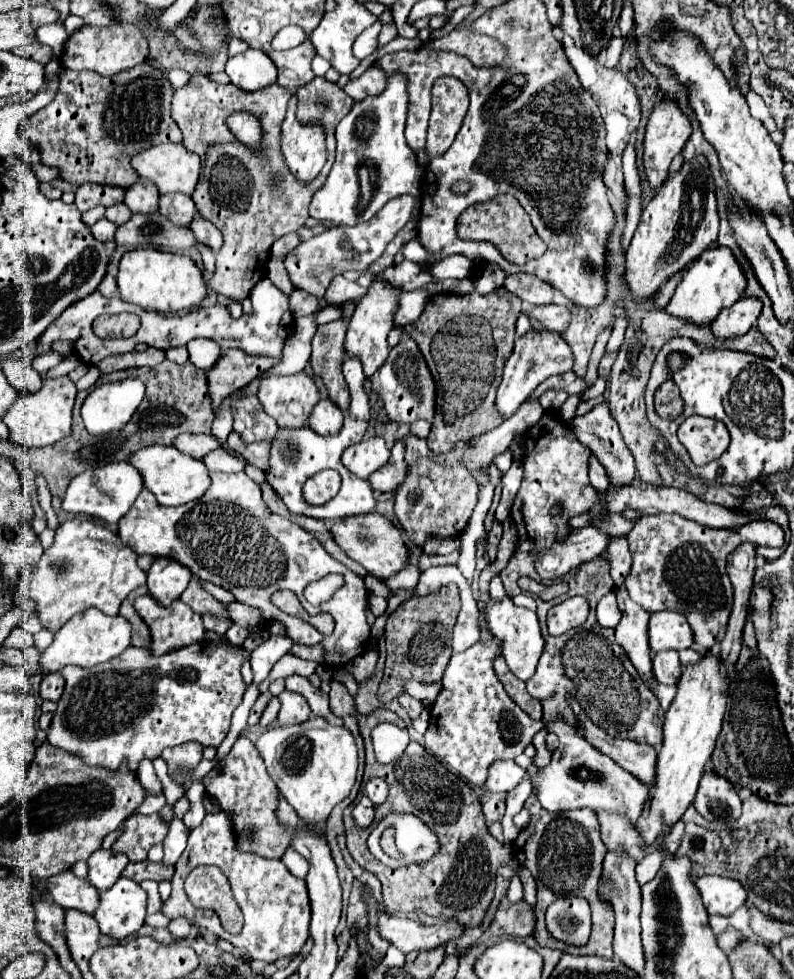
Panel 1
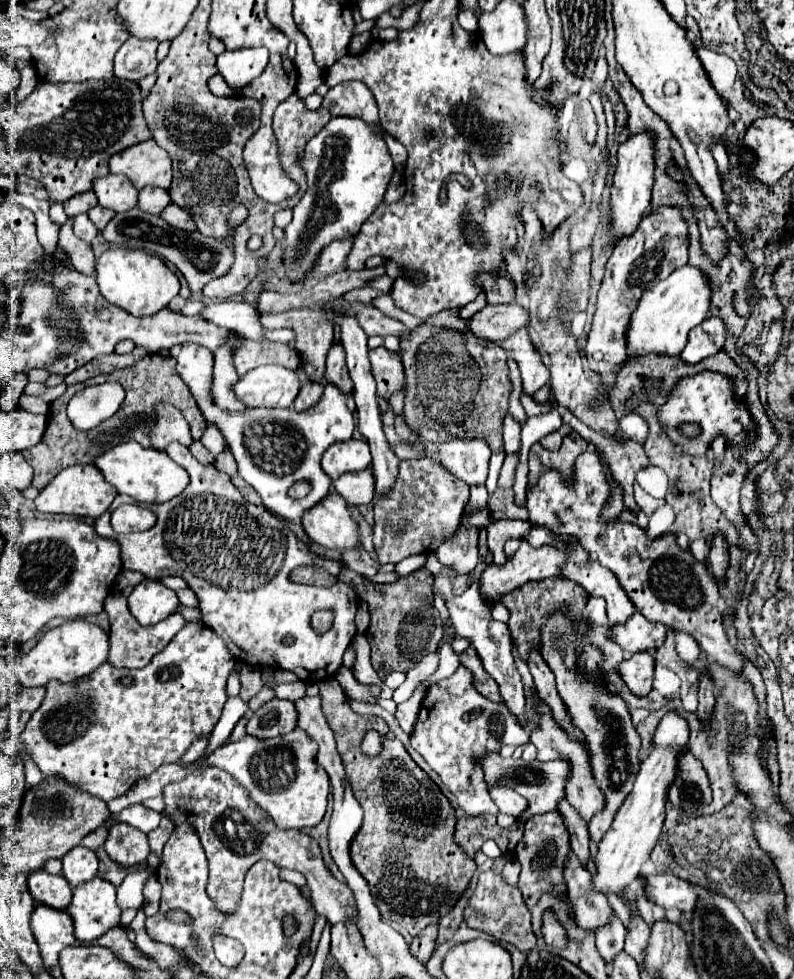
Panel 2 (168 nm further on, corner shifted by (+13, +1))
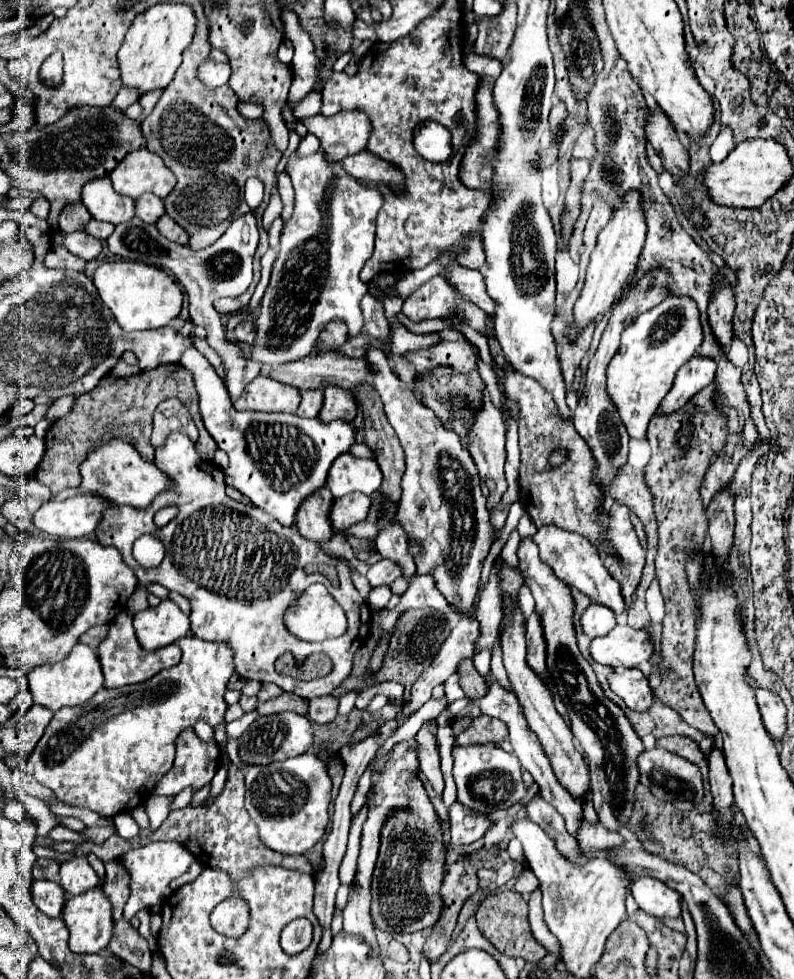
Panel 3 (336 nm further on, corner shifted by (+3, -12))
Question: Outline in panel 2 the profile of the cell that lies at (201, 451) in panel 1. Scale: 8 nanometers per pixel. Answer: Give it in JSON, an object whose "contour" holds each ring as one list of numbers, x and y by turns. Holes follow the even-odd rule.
{"contour":[[157,402,155,410,157,410,157,420,151,430,153,448,163,450,173,440,181,442,183,446,191,446,193,438,183,414,169,402]]}

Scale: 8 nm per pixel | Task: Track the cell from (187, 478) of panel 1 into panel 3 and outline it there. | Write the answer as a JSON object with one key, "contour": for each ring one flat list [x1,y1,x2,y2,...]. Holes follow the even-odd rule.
{"contour":[[113,439,95,449,93,453,89,453,81,465,81,477,83,483,79,489,67,489,63,493,57,493,55,499,71,497,77,491,95,491,117,505,131,505,137,509,145,509,155,501,155,495,161,495,163,491,171,489,171,479,161,469,157,469,155,463,147,463,131,443,119,439]]}

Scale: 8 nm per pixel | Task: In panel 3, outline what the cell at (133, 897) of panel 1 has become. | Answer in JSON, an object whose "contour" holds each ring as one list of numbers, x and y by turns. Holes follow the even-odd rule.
{"contour":[[101,887,77,897,67,897,63,921,71,933,69,947,73,953,99,953,113,935,111,901]]}

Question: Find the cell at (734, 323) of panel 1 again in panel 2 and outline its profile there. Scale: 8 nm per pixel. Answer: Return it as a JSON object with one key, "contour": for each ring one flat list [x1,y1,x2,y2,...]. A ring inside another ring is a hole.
{"contour":[[707,318,689,332,689,342,681,352,681,360,685,364,697,364,707,356,717,354,723,342,725,342,725,326,721,326,717,318]]}

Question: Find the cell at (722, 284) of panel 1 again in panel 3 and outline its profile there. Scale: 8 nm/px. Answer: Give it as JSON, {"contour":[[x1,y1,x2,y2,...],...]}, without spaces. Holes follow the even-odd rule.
{"contour":[[669,297,651,311,639,315,623,331,621,347,607,367,607,391,621,413,633,439,647,439,647,425,667,395,675,375,703,343,703,325,697,303,687,297]]}

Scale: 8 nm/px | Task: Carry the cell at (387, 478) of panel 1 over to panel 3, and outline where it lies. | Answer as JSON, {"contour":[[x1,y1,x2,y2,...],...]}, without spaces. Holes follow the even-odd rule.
{"contour":[[351,493,341,499,335,499,331,507,331,523,337,531,345,531,355,523,367,519,371,509,371,497,361,493]]}

